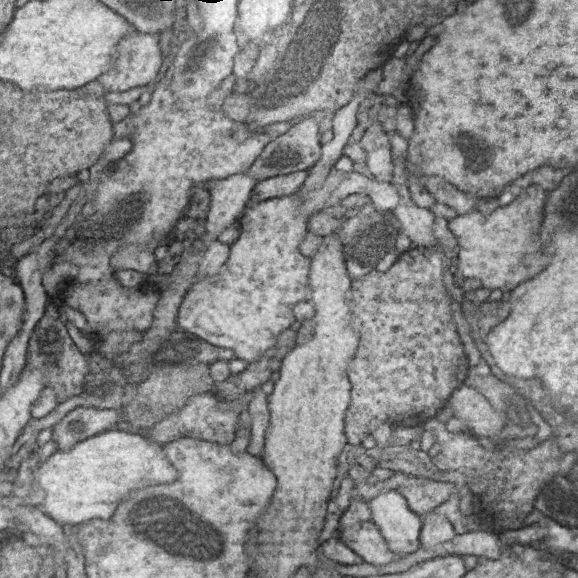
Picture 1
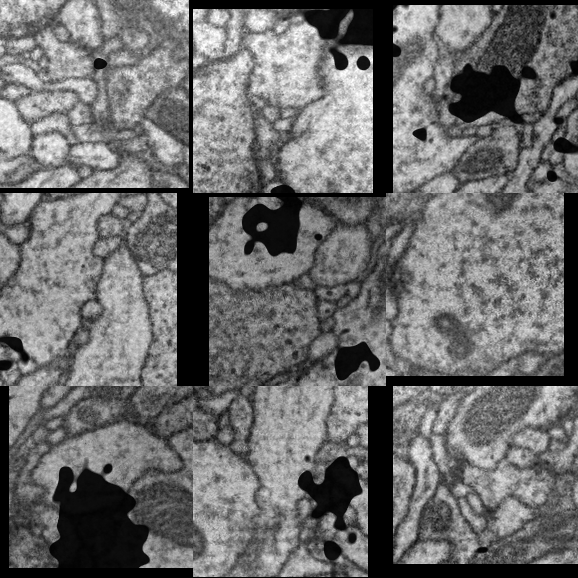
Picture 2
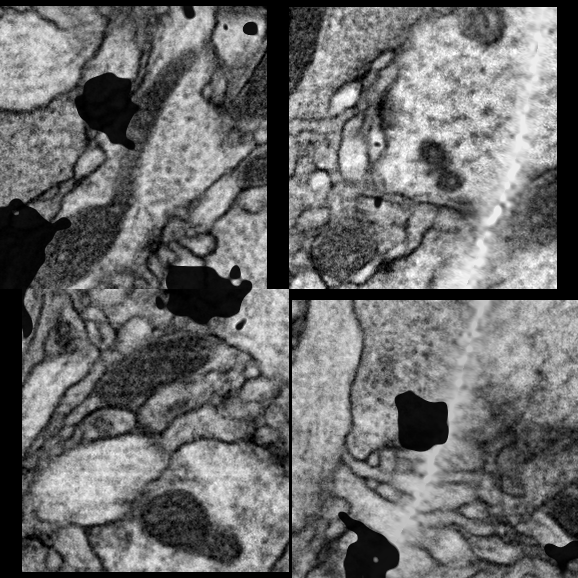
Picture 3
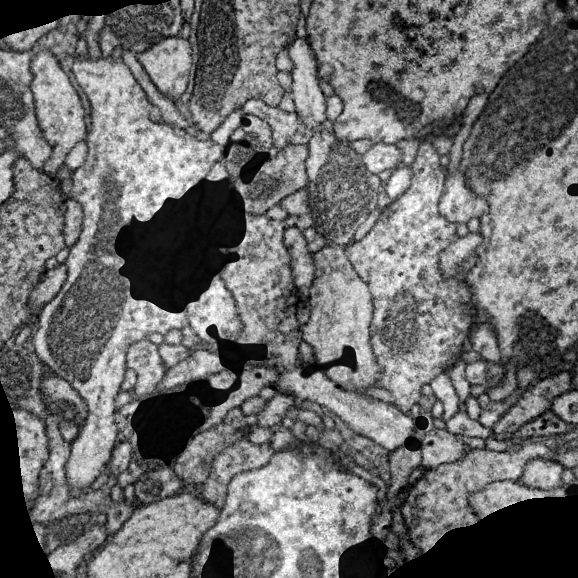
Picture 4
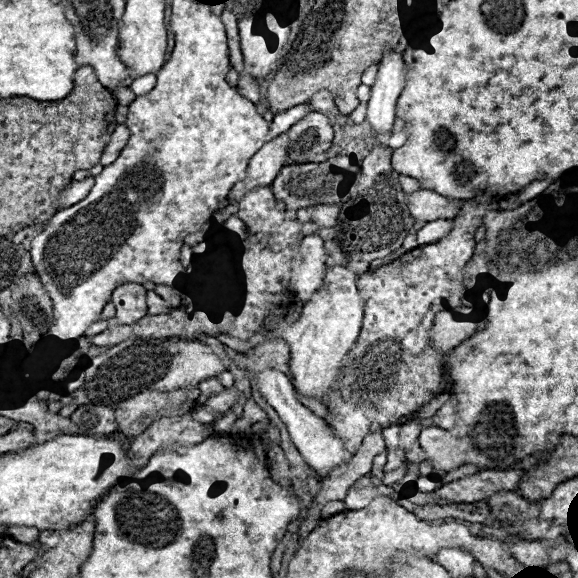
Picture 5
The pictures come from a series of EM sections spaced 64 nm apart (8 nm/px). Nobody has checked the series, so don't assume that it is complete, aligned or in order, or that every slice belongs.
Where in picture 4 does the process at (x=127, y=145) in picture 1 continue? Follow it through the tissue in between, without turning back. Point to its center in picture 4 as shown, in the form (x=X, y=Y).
(x=73, y=227)

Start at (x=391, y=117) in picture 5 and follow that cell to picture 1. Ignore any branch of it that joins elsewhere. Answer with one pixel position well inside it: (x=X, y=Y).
(x=379, y=161)

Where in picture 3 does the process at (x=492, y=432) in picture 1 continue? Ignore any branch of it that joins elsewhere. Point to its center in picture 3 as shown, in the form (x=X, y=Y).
(x=467, y=412)

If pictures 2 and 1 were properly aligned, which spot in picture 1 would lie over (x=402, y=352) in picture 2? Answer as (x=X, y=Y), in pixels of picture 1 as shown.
(x=416, y=169)

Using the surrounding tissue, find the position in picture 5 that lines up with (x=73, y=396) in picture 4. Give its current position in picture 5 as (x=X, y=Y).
(x=49, y=306)

